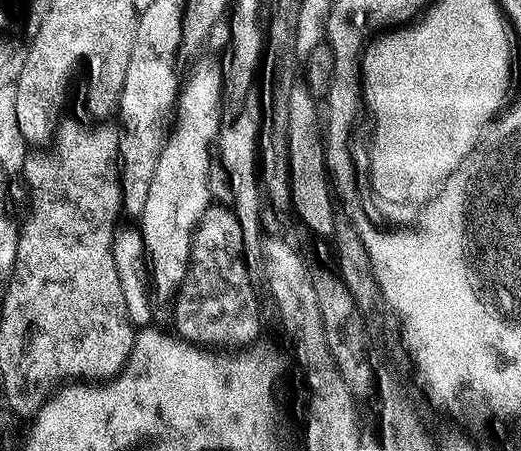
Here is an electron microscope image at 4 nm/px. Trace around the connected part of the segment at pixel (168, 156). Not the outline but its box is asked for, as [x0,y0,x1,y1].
[139,57,225,299]

